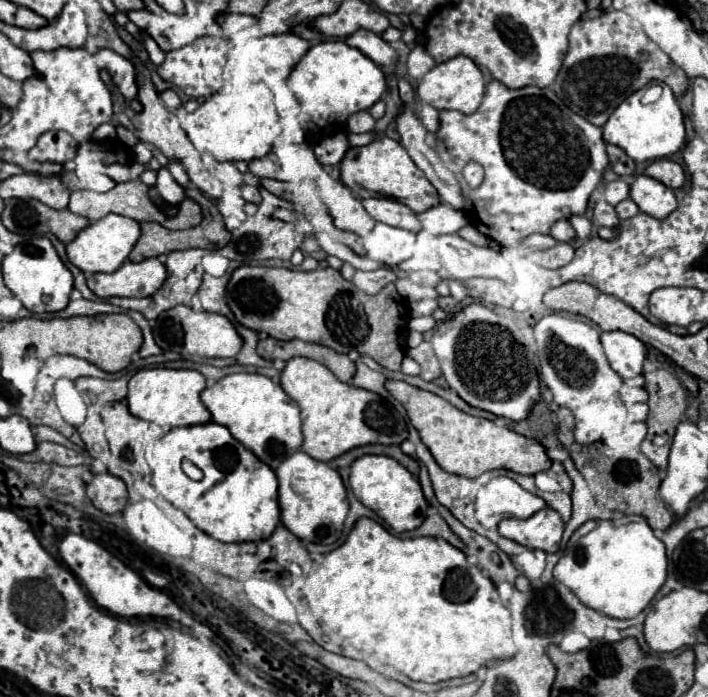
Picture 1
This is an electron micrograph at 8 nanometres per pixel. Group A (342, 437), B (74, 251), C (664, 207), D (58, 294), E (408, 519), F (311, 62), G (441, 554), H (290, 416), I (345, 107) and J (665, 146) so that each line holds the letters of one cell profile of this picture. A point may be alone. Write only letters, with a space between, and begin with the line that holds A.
A
B
C
D
E
F I
G
H
J

